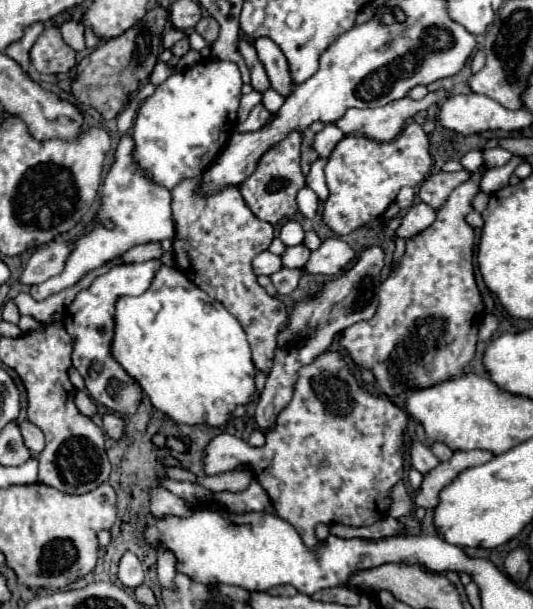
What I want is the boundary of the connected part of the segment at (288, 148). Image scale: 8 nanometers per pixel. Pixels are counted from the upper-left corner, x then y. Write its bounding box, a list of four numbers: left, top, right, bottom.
[240,131,306,229]

